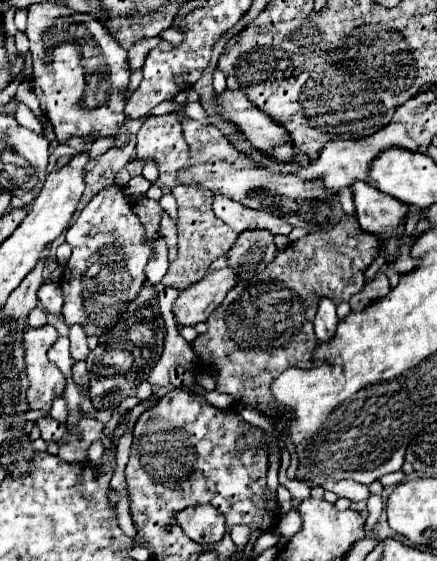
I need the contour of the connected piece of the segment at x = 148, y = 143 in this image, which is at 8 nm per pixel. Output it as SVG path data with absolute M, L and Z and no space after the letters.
M171 112L171 114L165 114L165 116L149 116L139 134L137 134L137 158L141 160L157 160L159 162L159 182L161 184L167 184L171 188L179 186L177 178L175 178L175 172L189 166L191 162L189 160L189 146L183 138L183 132L181 132L181 120L179 120L179 114L177 112Z

